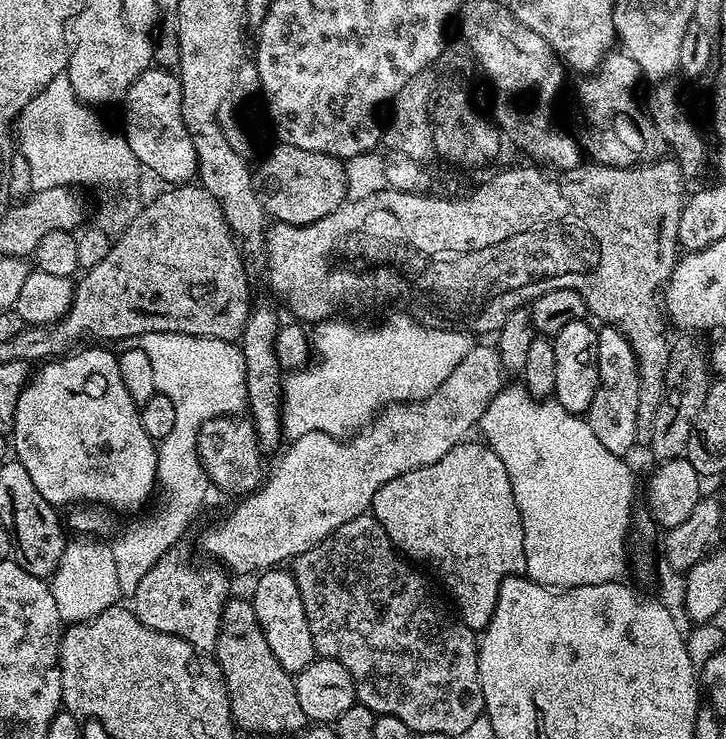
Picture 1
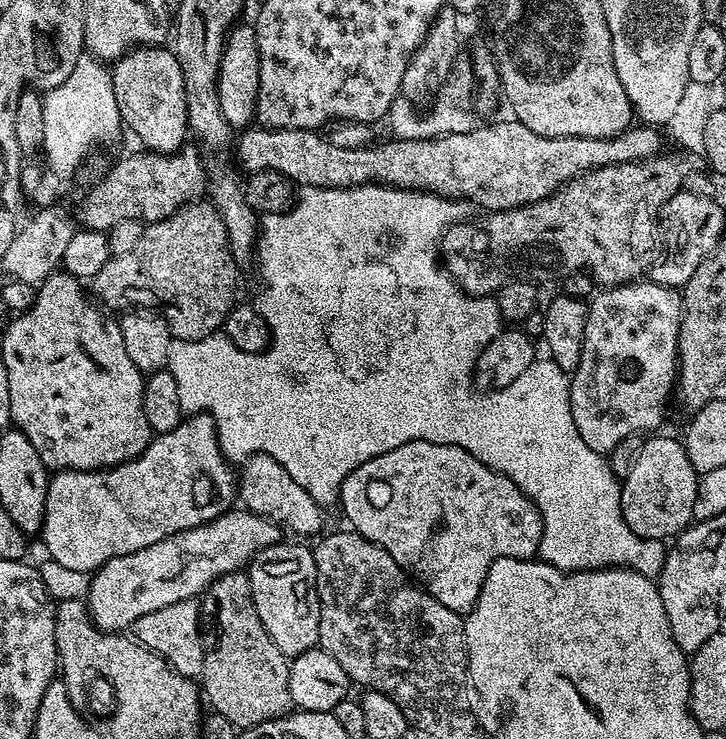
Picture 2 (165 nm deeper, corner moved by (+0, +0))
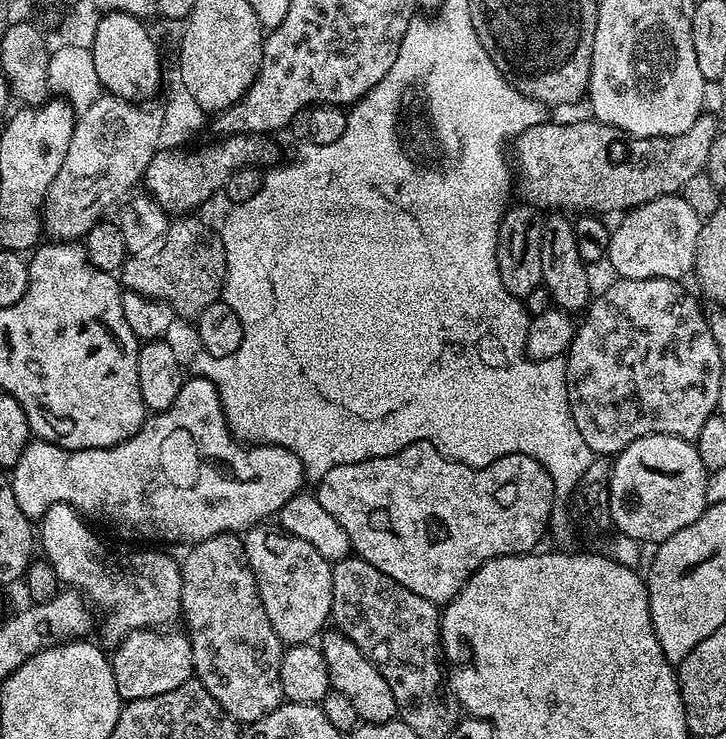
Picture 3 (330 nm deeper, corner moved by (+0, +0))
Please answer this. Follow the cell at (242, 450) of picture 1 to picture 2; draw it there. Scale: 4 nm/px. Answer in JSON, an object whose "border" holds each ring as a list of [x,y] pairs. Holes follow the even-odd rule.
{"border":[[[261,452],[254,456],[247,457],[238,468],[238,500],[247,511],[255,512],[258,516],[265,516],[277,526],[289,528],[292,532],[297,532],[297,537],[315,537],[321,531],[320,527],[324,524],[325,509],[282,470],[274,458],[270,458]],[[241,467],[241,468],[240,468]],[[285,524],[285,525],[284,525]],[[317,531],[317,532],[316,532]],[[316,532],[316,533],[315,533]]]}

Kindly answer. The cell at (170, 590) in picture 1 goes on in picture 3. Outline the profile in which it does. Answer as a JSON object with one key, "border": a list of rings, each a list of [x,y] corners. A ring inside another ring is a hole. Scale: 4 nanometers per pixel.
{"border":[[[139,628],[115,645],[111,653],[112,673],[118,686],[121,701],[138,698],[154,698],[166,694],[166,690],[178,690],[178,686],[193,679],[192,643],[183,631]]]}

